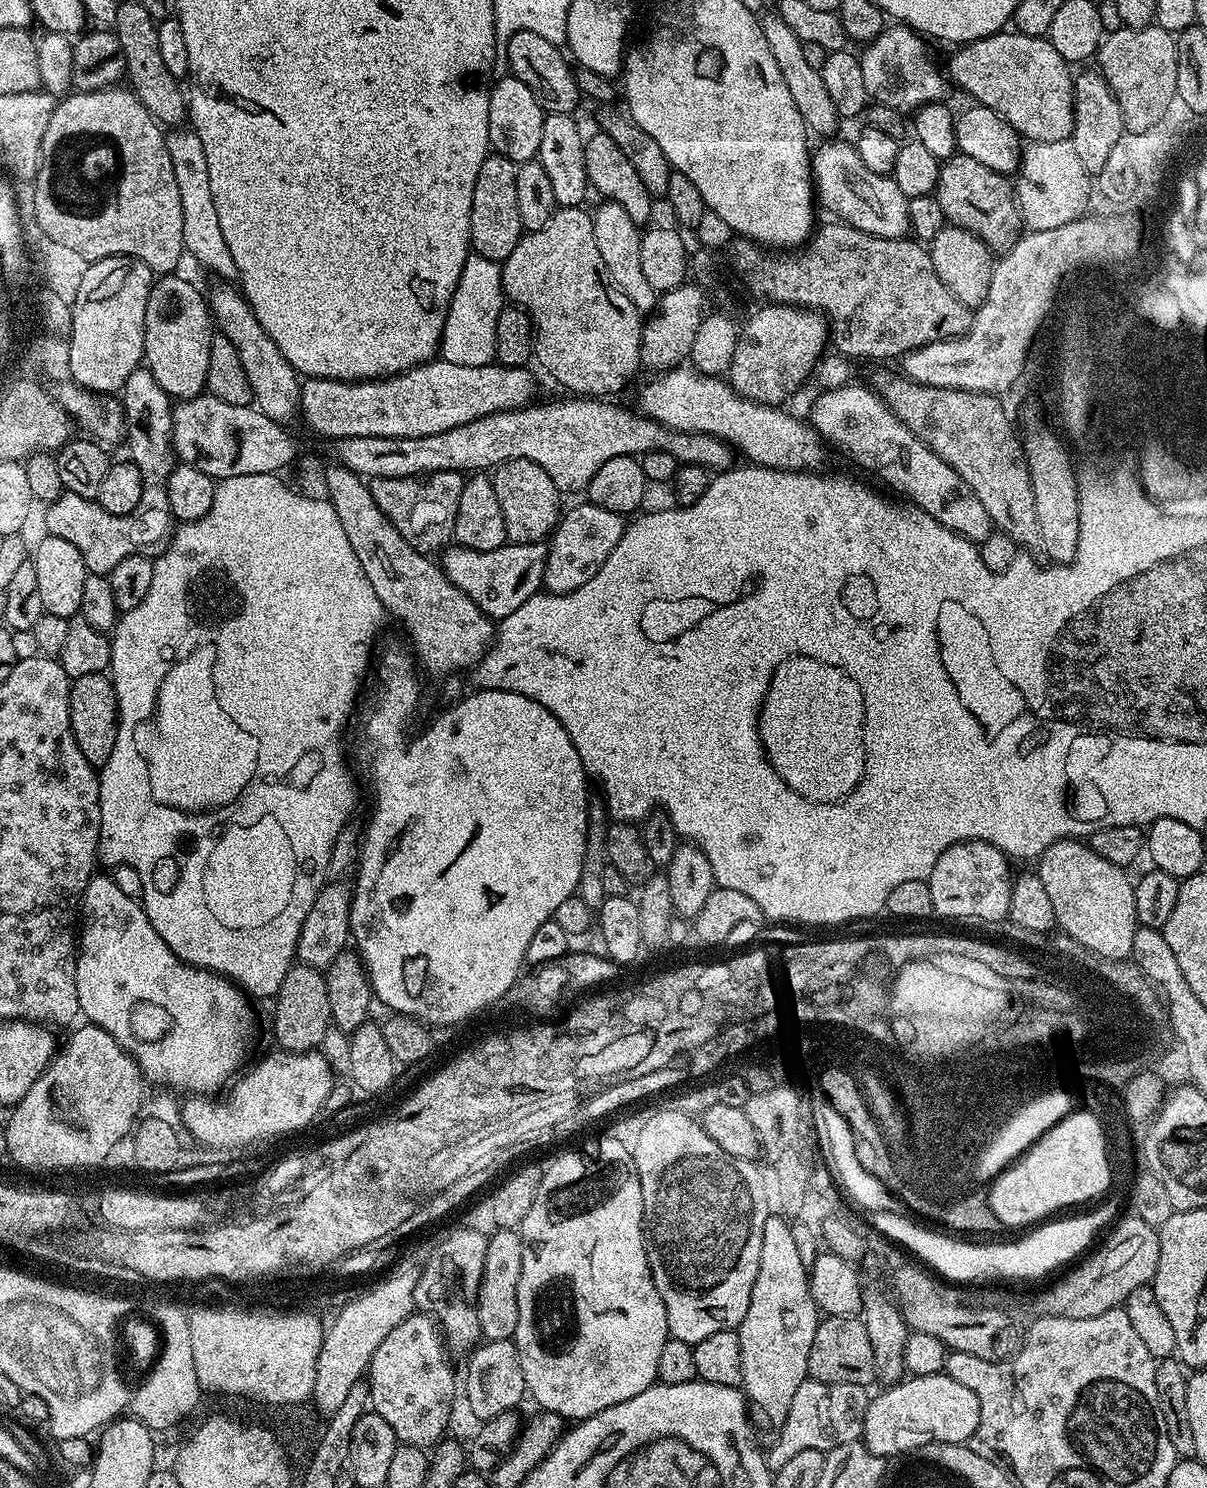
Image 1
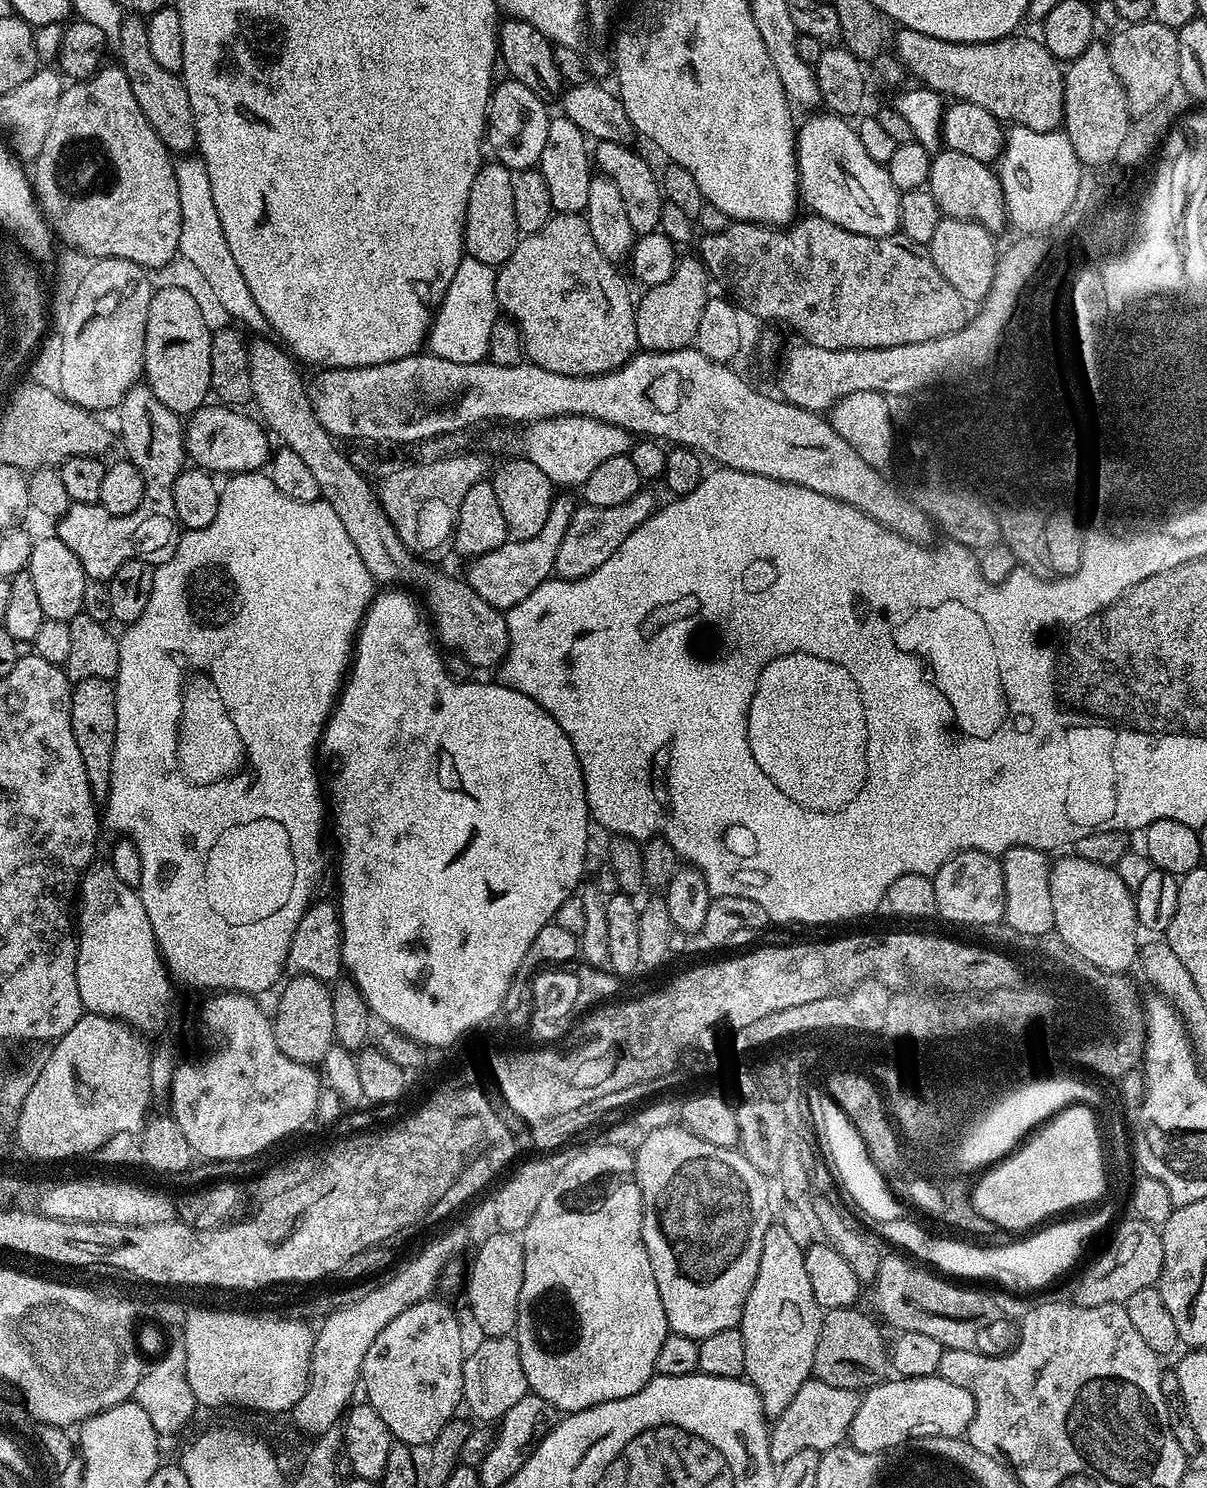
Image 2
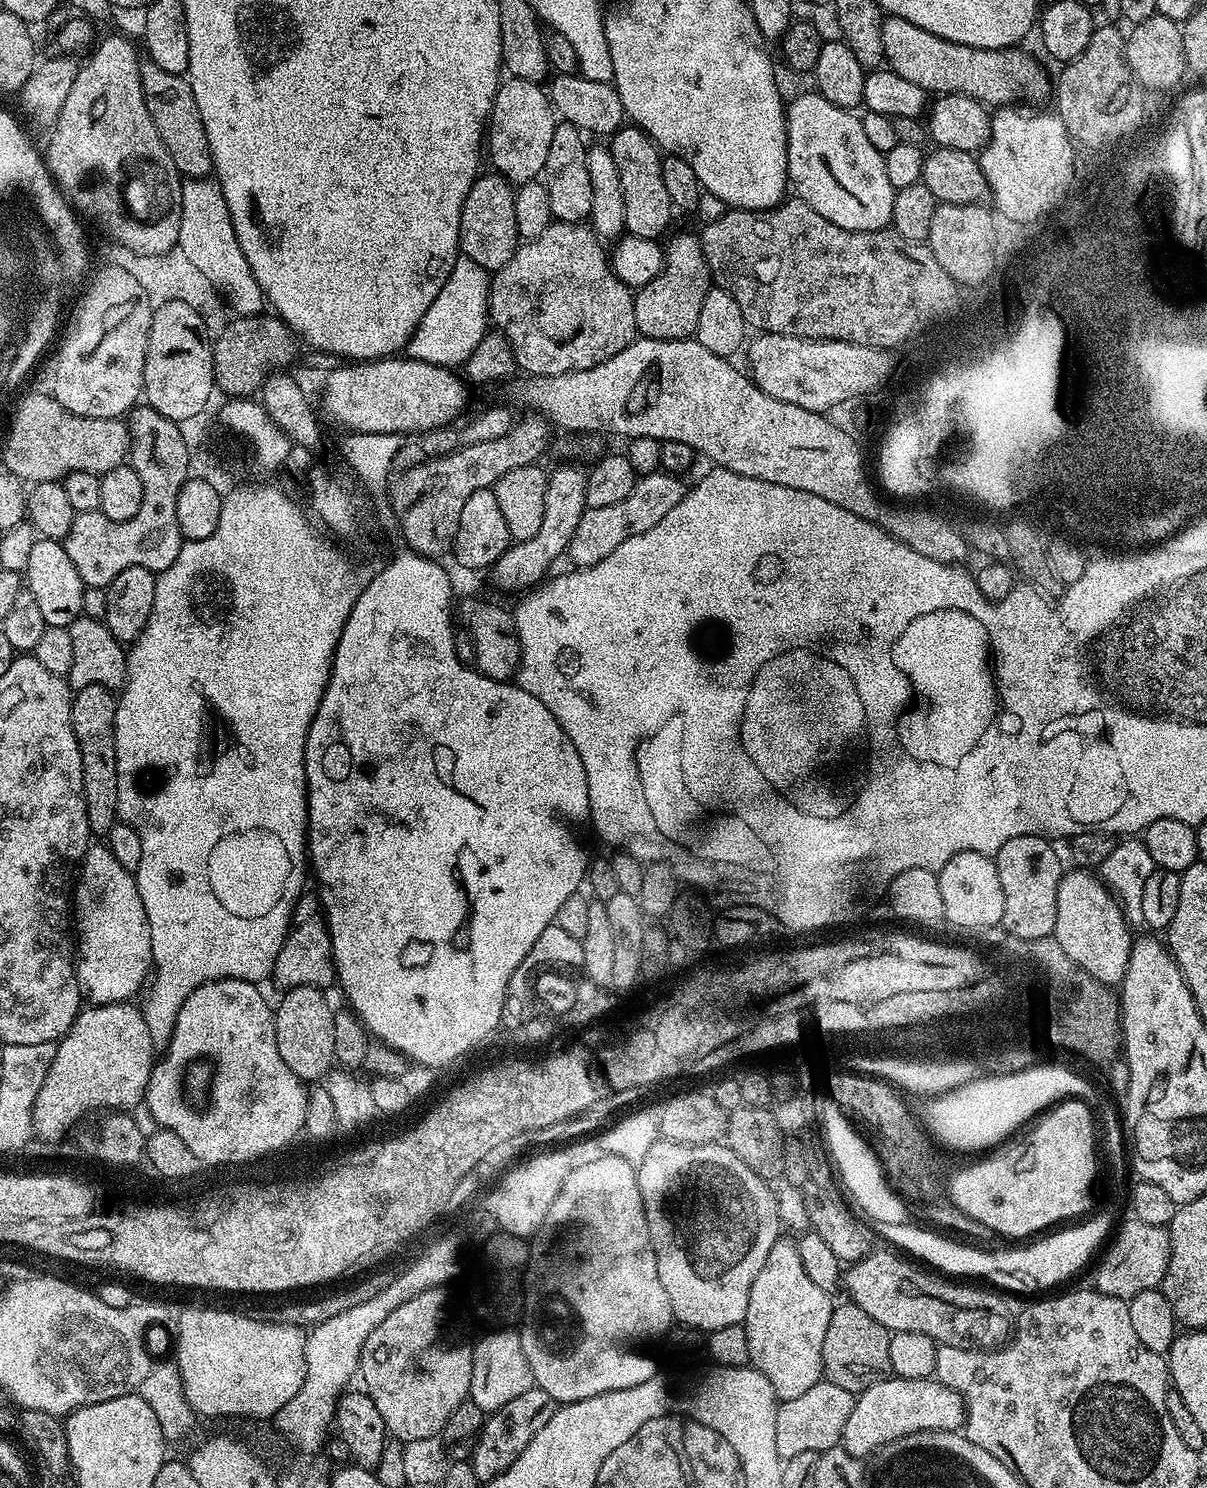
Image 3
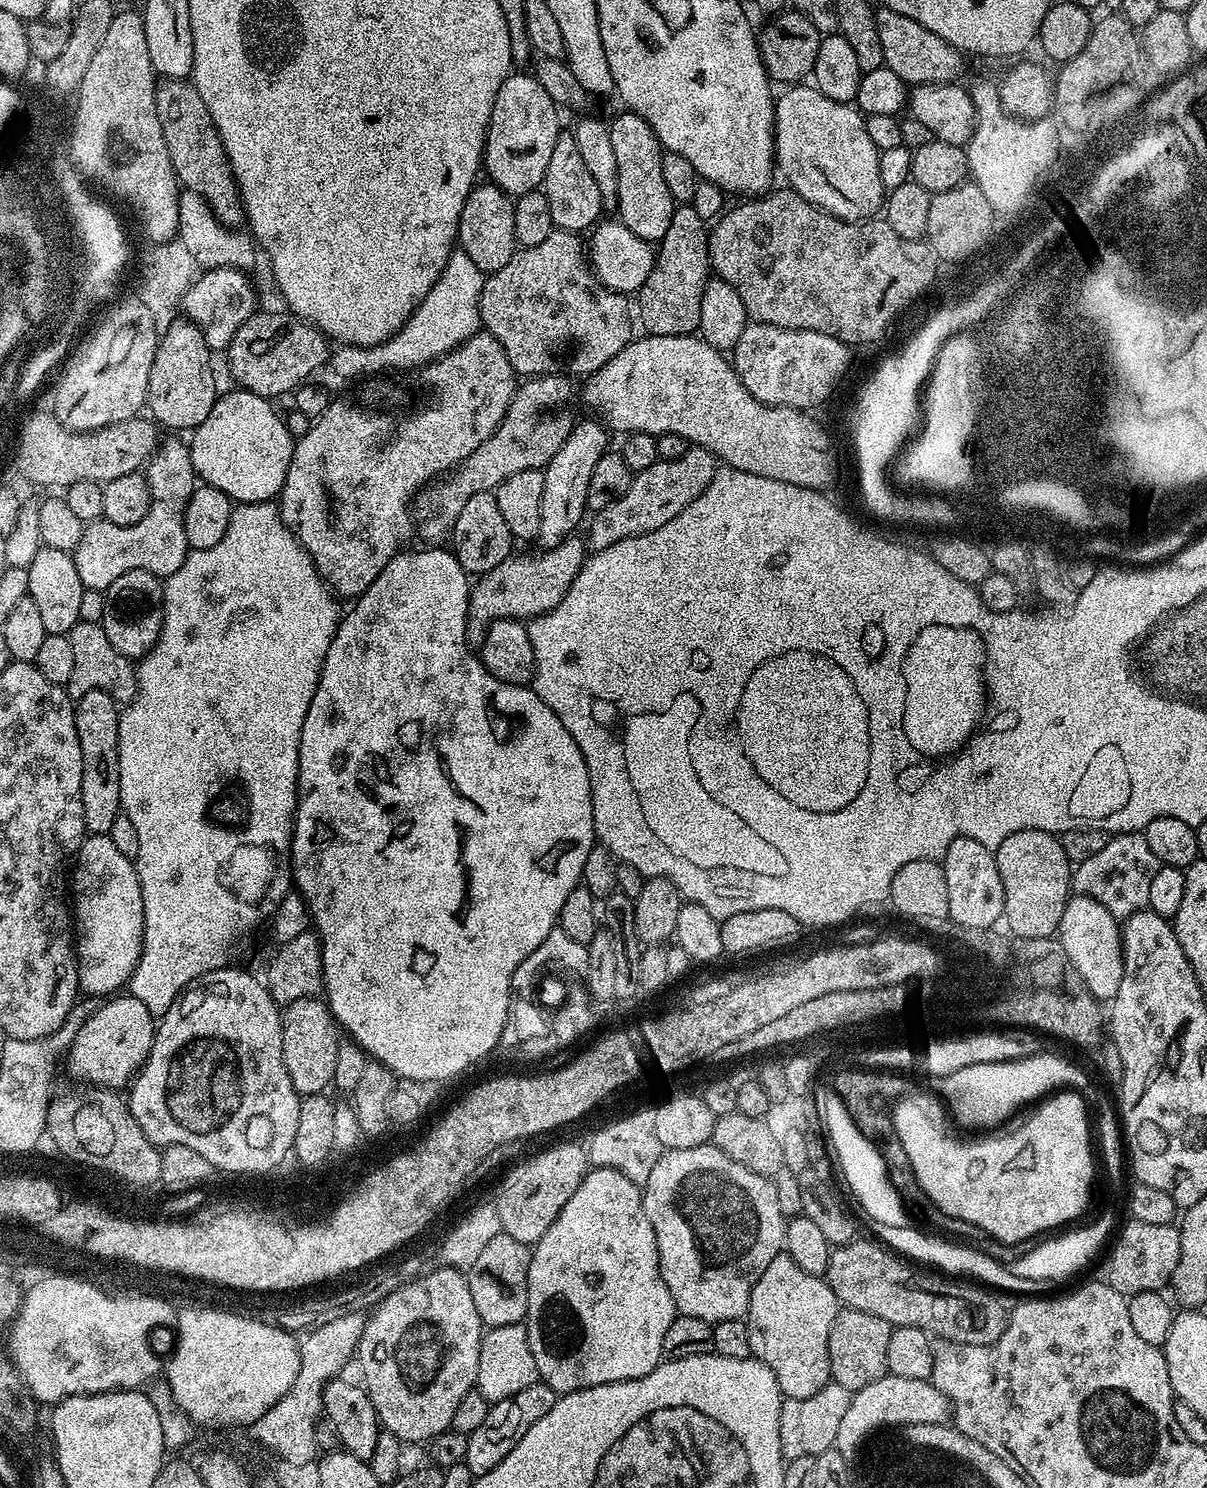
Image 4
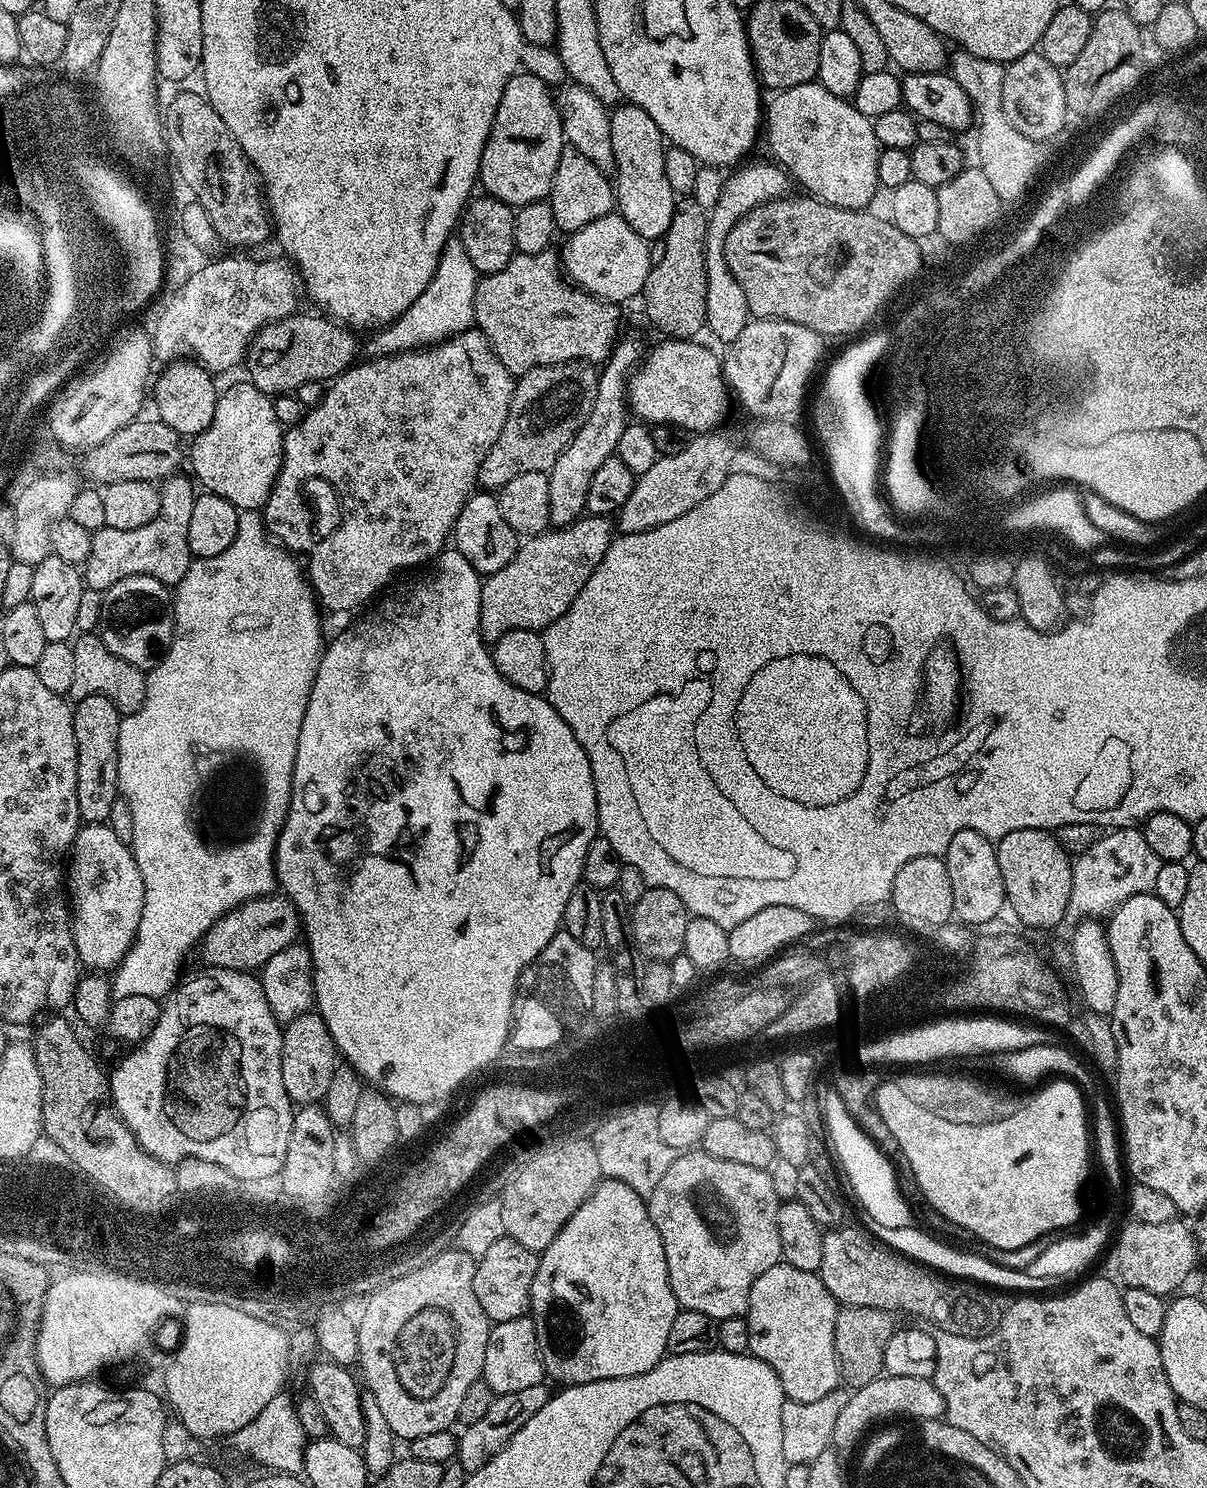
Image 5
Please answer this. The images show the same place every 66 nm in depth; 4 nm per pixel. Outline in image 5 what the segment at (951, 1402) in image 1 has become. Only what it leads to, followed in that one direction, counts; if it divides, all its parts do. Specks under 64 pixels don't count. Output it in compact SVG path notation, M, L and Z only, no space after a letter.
M881 1374L877 1380L866 1386L855 1389L849 1395L842 1414L838 1414L838 1422L834 1425L831 1447L837 1453L852 1452L860 1435L871 1426L875 1420L884 1420L887 1416L904 1416L909 1421L938 1420L944 1415L944 1399L938 1394L938 1386L926 1378L898 1378Z

